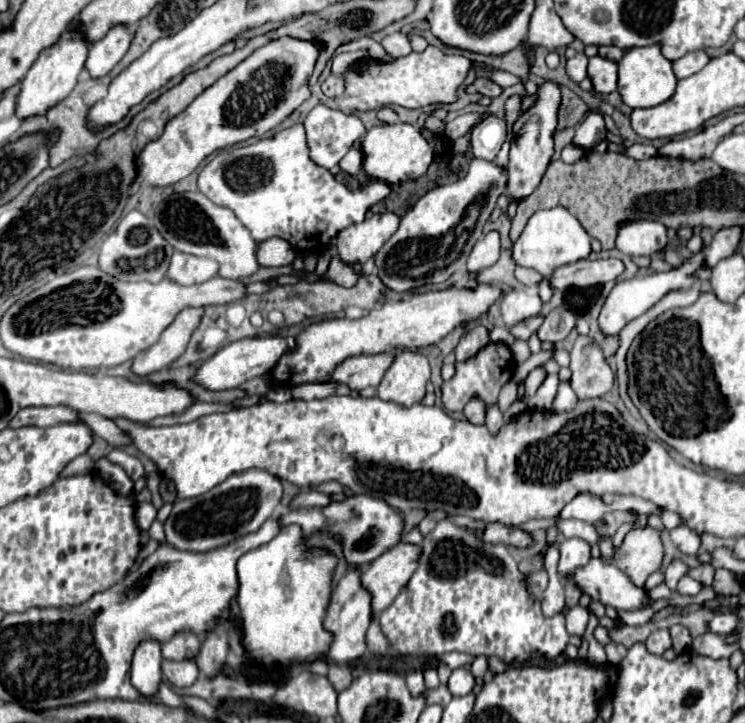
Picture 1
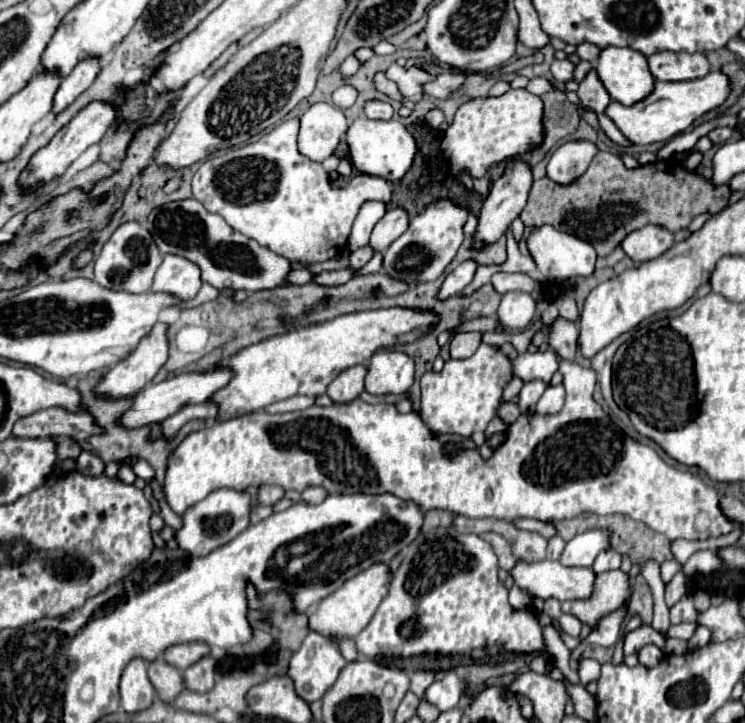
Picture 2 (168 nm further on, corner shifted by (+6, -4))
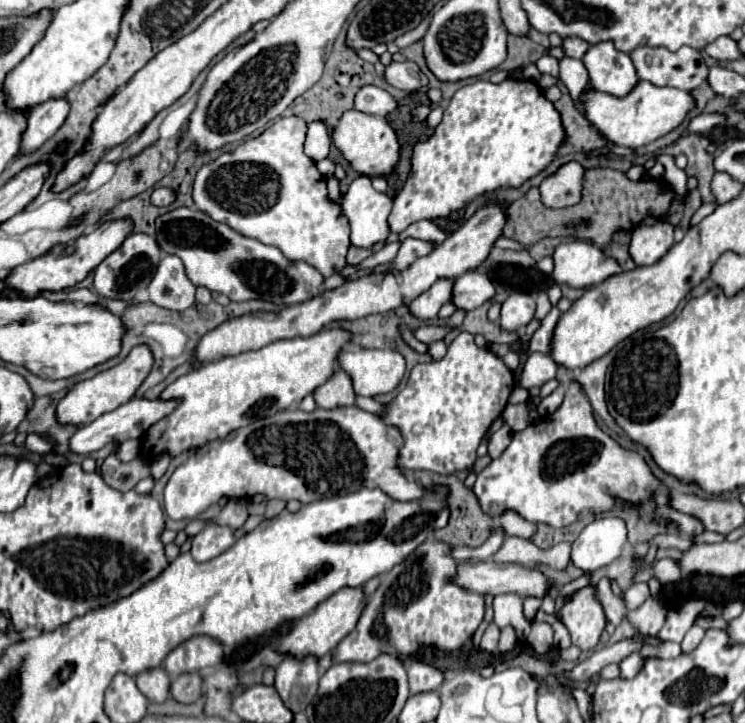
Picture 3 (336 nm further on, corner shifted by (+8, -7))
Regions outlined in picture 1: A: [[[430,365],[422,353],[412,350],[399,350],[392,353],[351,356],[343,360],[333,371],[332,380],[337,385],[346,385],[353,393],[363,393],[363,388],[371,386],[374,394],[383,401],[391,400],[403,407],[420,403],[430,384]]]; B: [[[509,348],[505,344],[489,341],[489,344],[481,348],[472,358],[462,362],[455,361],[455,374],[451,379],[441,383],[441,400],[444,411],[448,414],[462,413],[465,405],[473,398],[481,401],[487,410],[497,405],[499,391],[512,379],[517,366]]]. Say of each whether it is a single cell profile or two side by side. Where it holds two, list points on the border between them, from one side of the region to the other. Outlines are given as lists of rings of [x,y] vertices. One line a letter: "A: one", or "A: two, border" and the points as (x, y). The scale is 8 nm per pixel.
A: two, border (393, 354), (390, 366), (384, 372), (378, 384), (373, 388)
B: one

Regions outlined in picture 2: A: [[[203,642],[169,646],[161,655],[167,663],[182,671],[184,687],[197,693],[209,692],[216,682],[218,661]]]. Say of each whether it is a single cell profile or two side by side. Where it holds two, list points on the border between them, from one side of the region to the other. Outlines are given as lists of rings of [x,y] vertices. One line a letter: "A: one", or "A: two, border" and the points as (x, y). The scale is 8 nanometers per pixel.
A: two, border (209, 655), (201, 657), (182, 671)

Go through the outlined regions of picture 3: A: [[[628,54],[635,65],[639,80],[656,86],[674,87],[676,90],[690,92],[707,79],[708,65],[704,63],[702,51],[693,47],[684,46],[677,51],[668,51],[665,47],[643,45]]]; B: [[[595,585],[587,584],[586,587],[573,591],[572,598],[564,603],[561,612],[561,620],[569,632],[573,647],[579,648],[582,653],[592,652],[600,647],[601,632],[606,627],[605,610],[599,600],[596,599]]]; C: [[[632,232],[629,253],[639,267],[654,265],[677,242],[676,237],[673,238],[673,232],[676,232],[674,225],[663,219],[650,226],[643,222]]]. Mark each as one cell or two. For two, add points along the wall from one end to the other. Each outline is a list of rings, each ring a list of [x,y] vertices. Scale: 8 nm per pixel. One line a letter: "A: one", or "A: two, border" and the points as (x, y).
A: one
B: one
C: one

